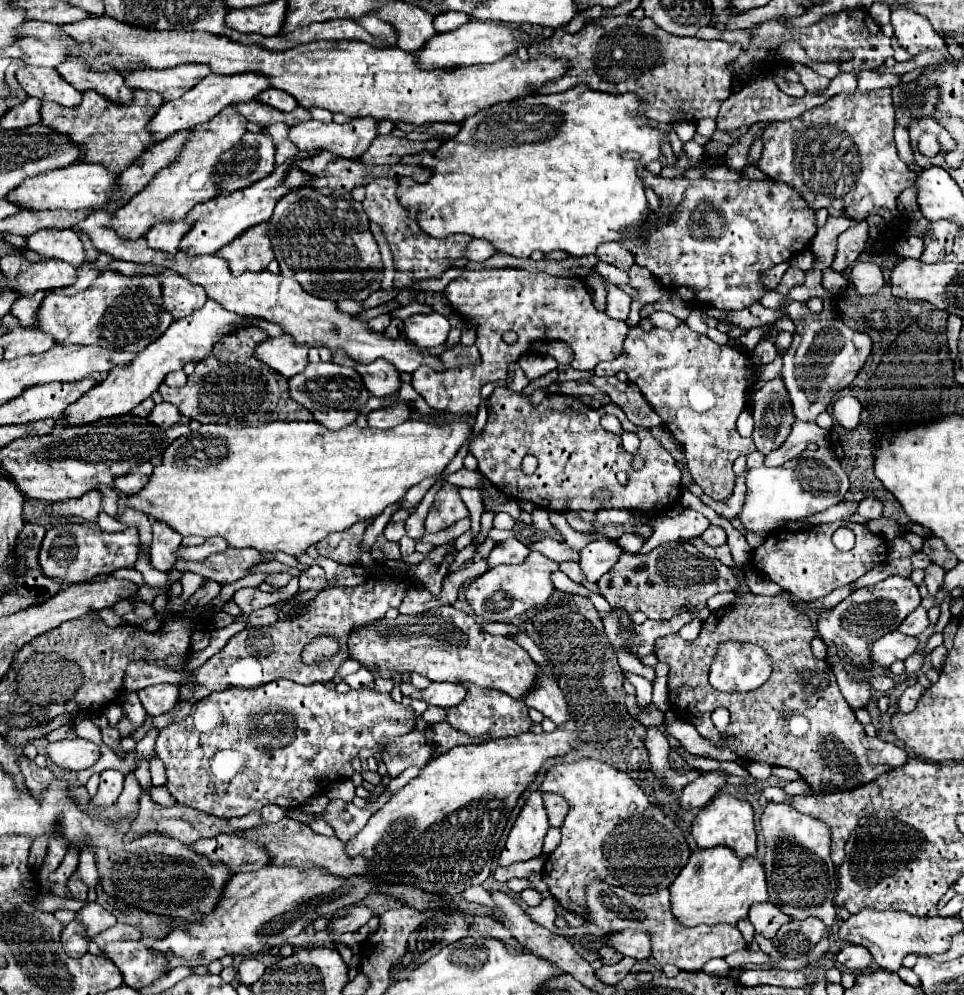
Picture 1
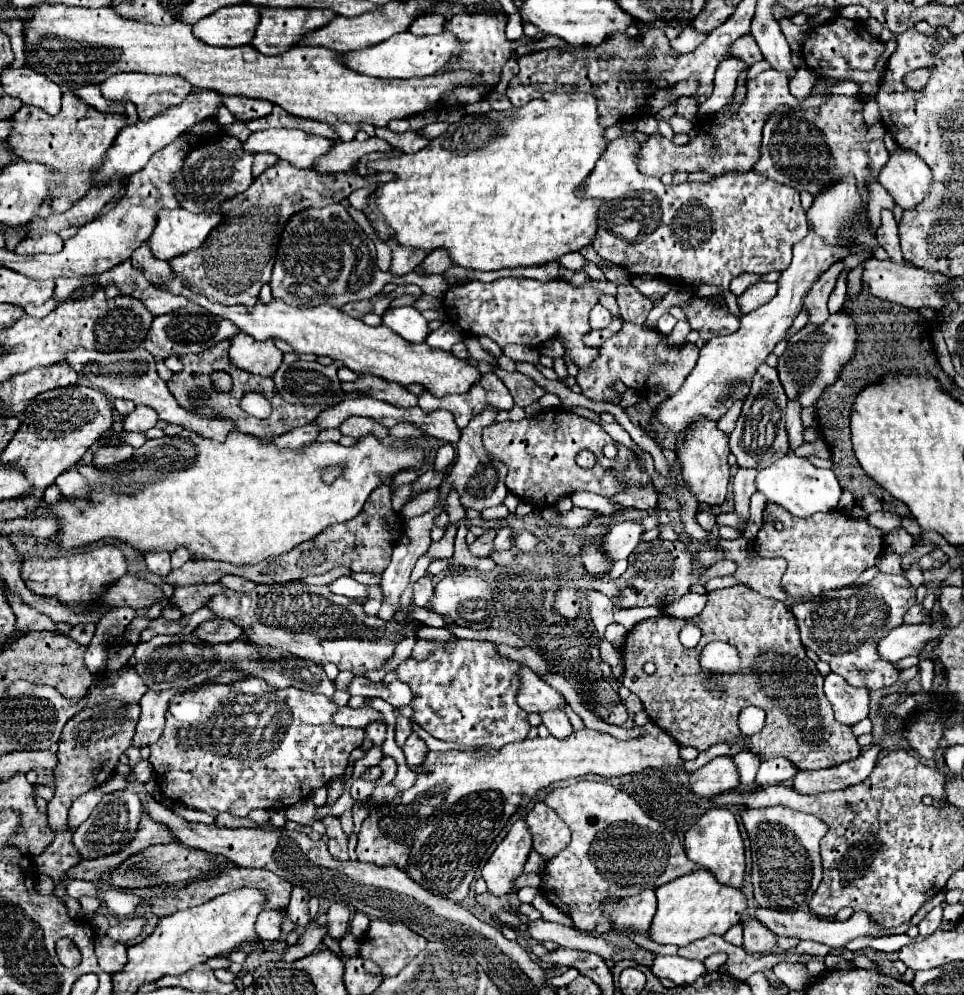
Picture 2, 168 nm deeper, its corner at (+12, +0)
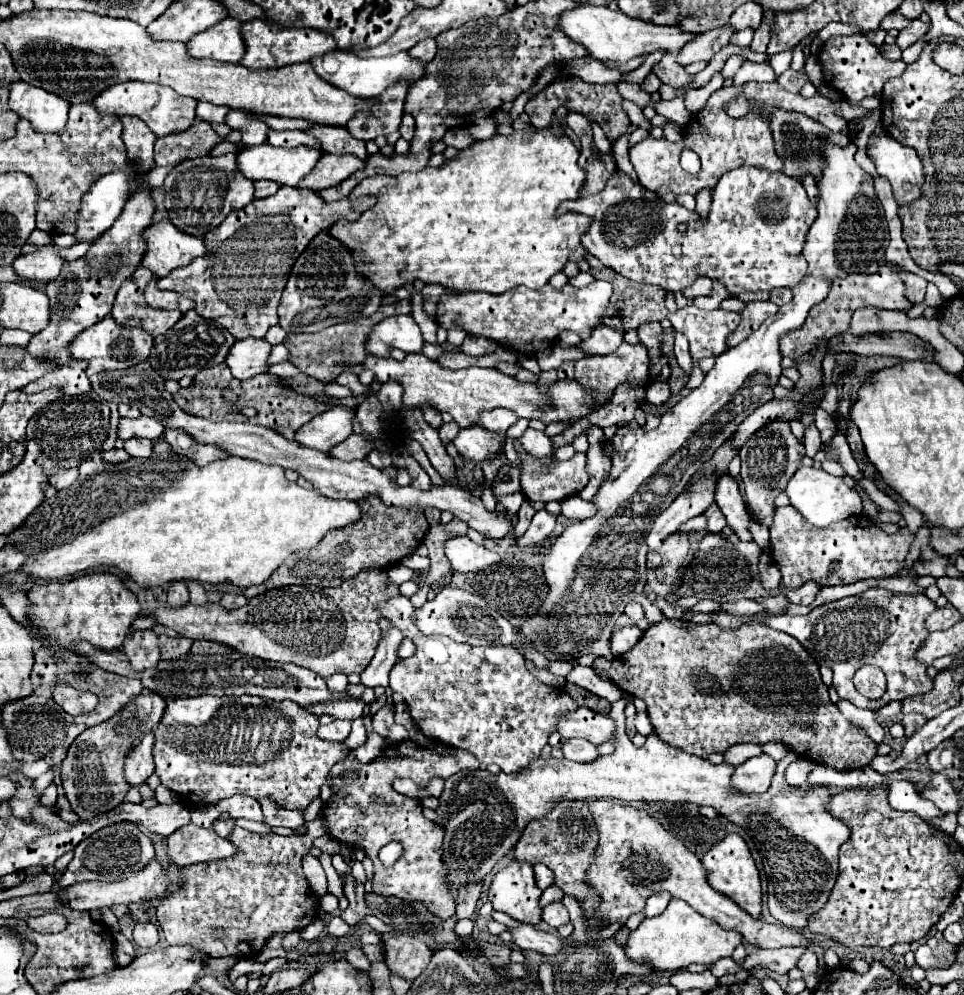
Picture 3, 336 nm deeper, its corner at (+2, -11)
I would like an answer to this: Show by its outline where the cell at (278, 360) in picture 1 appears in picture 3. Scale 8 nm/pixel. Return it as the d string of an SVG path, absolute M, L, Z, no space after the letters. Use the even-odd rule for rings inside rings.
M240 339L230 347L228 359L224 361L236 379L250 379L254 375L266 373L266 359L270 355L270 345L262 339Z

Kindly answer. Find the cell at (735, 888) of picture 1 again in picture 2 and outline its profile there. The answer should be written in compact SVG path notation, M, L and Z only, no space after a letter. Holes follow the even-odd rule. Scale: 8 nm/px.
M704 866L660 886L656 890L656 898L658 910L650 926L650 938L658 944L676 946L686 946L688 942L710 934L724 934L730 926L740 922L740 916L748 906L748 900L740 888L722 886Z

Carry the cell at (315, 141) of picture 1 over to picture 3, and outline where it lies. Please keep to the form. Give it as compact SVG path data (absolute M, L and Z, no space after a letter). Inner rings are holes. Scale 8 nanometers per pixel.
M258 145L258 147L248 147L238 153L236 165L238 171L250 179L250 181L276 181L278 185L298 185L302 177L310 173L310 169L316 165L318 153L316 149L306 149L306 147L272 147L272 145Z

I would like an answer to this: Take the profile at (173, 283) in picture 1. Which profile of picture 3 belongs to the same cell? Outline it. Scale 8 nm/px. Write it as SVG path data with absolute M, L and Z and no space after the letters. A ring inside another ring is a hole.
M140 265L136 273L122 283L112 307L112 319L122 327L142 327L152 337L158 337L166 333L182 313L150 309L146 305L144 287L153 276L148 268Z

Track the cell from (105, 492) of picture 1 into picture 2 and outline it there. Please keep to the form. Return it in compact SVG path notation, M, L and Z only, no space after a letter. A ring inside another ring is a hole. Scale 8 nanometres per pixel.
M68 470L64 474L60 474L60 478L56 478L56 486L72 498L88 498L88 480L78 472L78 470Z

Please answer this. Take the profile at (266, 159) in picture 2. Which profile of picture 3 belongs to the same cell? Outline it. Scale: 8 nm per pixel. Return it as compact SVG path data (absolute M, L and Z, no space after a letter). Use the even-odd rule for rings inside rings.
M256 181L254 183L254 195L256 199L262 199L262 197L268 197L268 195L274 195L278 191L278 183L274 181Z

